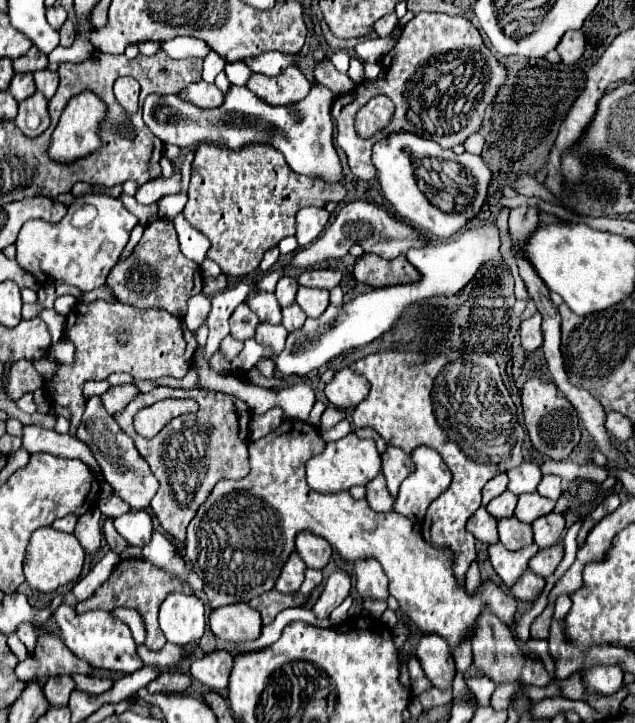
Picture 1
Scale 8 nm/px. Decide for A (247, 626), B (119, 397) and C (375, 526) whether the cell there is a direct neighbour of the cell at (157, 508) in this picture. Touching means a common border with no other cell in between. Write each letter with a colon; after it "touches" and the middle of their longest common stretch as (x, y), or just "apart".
A: apart
B: touches (126, 405)
C: touches (214, 487)

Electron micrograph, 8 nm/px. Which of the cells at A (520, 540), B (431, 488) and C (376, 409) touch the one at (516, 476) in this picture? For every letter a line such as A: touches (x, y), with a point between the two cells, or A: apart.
A: apart
B: apart
C: touches (515, 466)

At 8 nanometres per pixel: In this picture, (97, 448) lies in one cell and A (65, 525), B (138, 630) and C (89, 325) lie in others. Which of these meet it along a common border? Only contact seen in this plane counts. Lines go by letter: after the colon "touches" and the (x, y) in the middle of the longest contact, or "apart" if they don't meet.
A: apart
B: apart
C: touches (81, 418)

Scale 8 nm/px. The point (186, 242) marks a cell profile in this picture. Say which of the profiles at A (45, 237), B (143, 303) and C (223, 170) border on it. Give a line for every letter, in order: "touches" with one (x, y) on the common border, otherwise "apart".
A: apart
B: touches (180, 247)
C: touches (199, 231)

